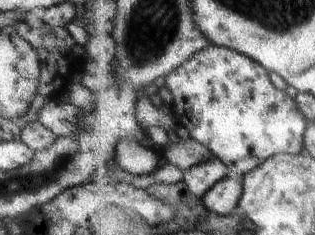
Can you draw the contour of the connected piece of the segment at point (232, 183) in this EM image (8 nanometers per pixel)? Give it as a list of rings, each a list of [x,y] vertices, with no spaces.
[[[228,177],[218,183],[202,200],[207,210],[220,216],[232,216],[244,196],[242,179]]]

